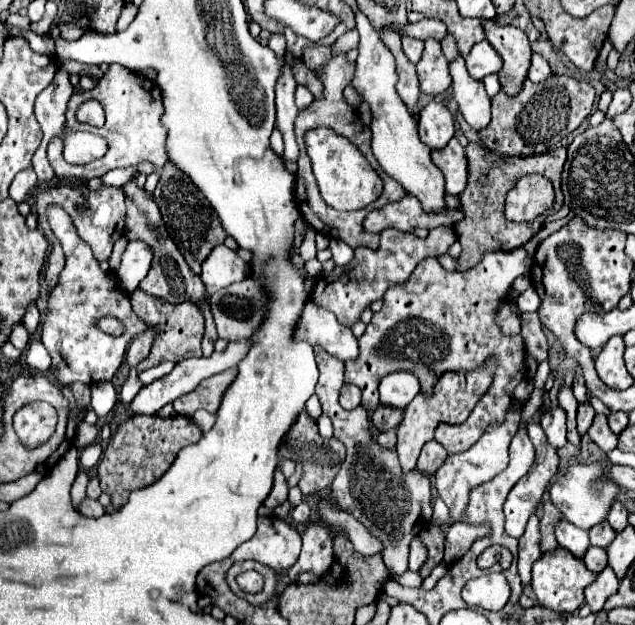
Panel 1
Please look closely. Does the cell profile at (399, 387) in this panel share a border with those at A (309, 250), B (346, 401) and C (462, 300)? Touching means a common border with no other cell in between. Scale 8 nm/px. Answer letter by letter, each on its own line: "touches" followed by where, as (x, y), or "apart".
A: apart
B: apart
C: touches (397, 371)

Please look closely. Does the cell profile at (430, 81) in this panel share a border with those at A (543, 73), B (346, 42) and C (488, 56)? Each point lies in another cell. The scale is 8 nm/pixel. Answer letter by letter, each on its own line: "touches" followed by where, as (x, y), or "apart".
A: apart
B: apart
C: apart

